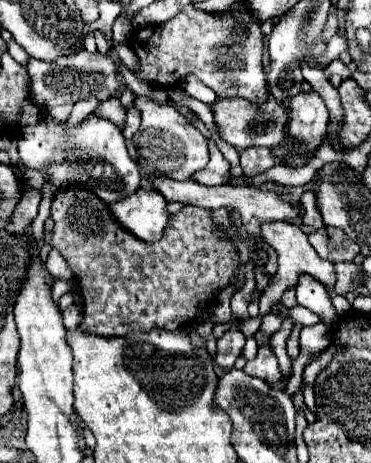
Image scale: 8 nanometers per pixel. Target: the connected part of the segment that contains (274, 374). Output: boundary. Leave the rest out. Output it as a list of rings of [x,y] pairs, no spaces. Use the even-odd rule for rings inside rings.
[[[260,347],[258,357],[254,361],[248,361],[244,371],[248,375],[260,377],[260,379],[264,379],[268,383],[286,381],[286,377],[282,377],[282,373],[278,369],[278,359],[276,359],[276,355],[274,355],[274,351],[270,347]]]

